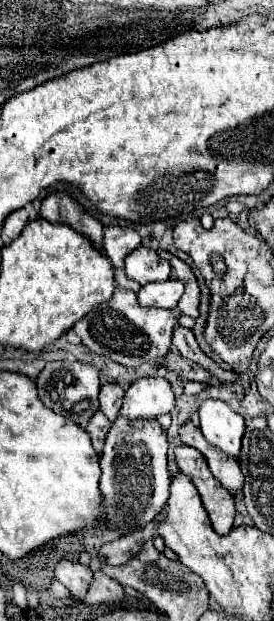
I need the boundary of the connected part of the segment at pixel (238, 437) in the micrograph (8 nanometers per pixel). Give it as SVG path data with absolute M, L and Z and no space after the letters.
M206 399L198 413L202 433L210 445L222 449L230 457L238 457L244 435L244 417L234 413L224 401L214 399Z

